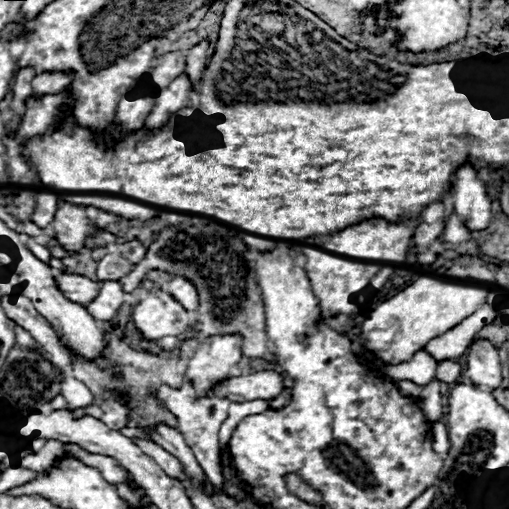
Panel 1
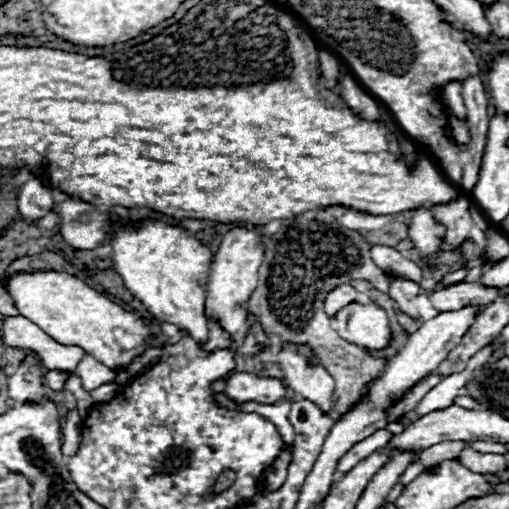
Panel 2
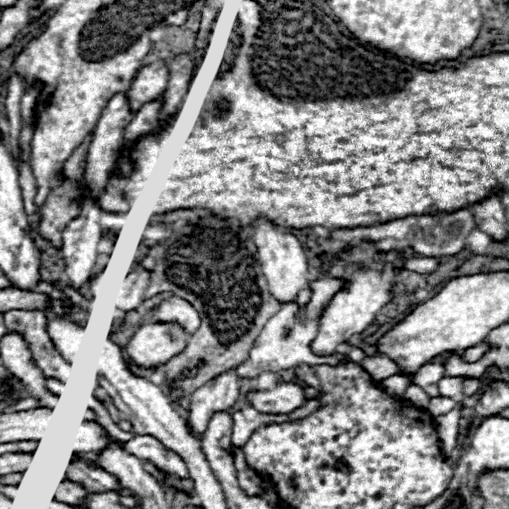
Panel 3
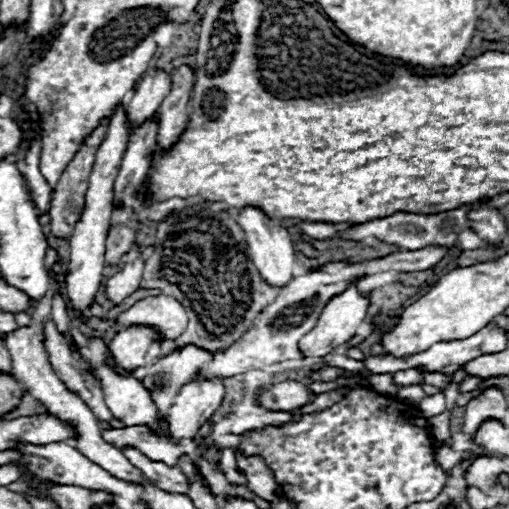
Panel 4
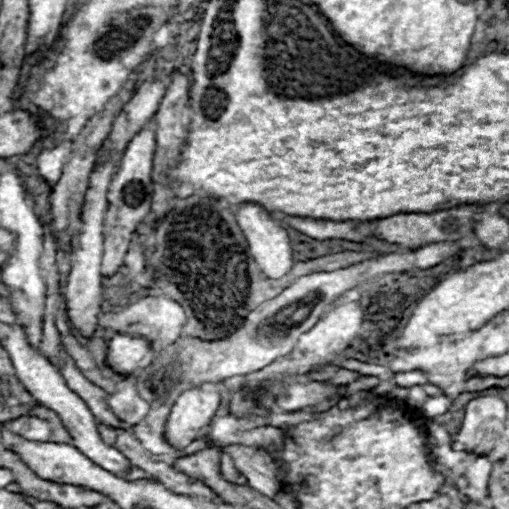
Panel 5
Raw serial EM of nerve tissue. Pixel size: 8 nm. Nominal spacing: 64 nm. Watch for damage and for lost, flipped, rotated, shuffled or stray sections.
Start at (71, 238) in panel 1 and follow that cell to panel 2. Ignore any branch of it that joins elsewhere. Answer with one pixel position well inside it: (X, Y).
(454, 216)

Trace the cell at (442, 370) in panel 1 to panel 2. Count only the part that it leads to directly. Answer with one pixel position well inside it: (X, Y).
(54, 380)

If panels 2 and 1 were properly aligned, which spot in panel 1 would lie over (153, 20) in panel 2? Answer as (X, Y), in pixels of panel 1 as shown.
(364, 36)

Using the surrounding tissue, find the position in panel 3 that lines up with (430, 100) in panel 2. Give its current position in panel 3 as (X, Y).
(60, 87)

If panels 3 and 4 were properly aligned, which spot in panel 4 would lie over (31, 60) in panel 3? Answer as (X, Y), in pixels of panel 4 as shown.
(38, 63)

